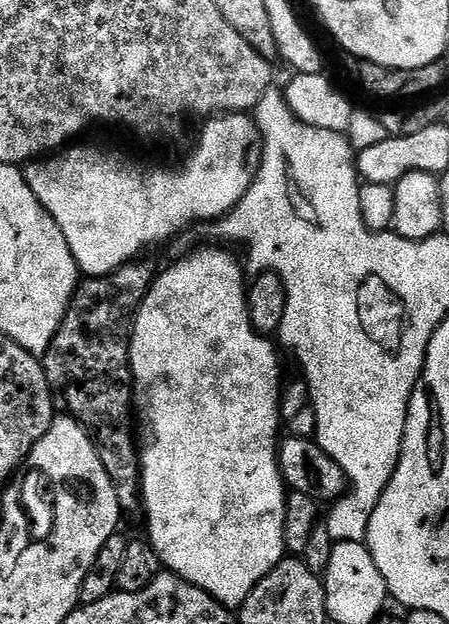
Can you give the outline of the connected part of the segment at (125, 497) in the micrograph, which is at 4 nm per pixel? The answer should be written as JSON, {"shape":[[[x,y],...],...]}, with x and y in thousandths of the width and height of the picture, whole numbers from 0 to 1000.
{"shape":[[[323,418],[285,420],[227,446],[192,444],[165,468],[140,519],[96,571],[120,652],[169,670],[216,713],[220,737],[229,737],[229,750],[238,750],[238,763],[247,763],[256,795],[265,795],[265,808],[281,825],[316,816],[310,796],[314,729],[301,700],[287,538],[296,510],[345,444],[339,423]]]}

